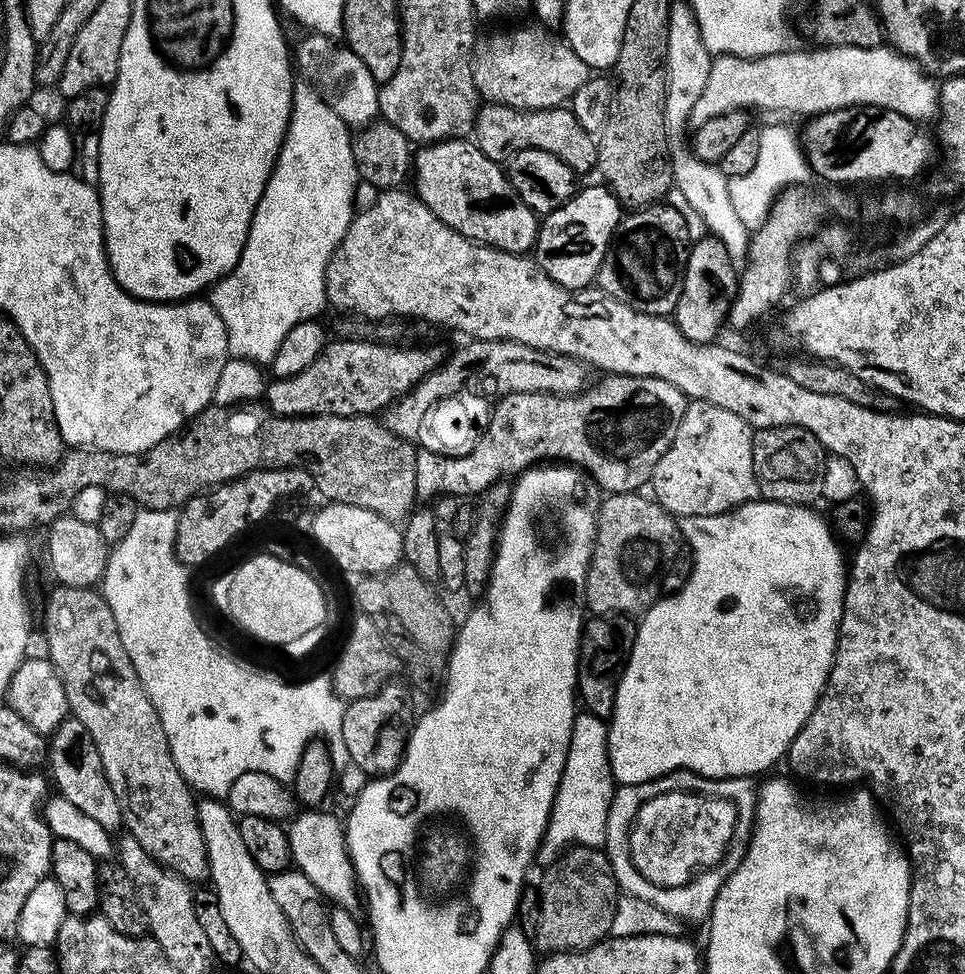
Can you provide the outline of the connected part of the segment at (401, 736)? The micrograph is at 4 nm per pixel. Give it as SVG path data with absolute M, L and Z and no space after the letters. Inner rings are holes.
M386 683L374 694L351 701L342 715L343 741L351 763L368 778L386 776L395 770L404 757L404 747L408 745L410 721L413 719L408 709L409 689L395 683Z

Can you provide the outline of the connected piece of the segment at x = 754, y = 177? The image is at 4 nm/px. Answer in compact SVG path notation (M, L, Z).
M772 124L769 128L761 127L759 134L758 162L754 165L754 170L745 176L734 176L729 179L730 199L734 204L735 213L749 230L764 225L772 203L784 189L807 185L807 180L813 179L814 176L797 133L795 136L790 129L783 128L780 124Z

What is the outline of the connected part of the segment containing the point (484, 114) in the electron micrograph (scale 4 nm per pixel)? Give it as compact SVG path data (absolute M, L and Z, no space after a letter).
M485 103L476 113L474 142L482 150L482 154L486 154L486 158L497 162L503 161L513 152L533 148L546 150L562 158L562 162L566 162L566 166L570 166L578 174L596 168L597 137L582 130L578 118L574 118L572 109L568 106L531 112L525 108L511 108L505 104Z

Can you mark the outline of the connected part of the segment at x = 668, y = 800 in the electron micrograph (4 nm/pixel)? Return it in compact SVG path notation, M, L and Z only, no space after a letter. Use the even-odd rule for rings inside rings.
M667 792L664 796L655 796L640 805L631 822L628 845L632 861L637 866L656 864L654 879L663 888L673 888L687 884L697 872L703 872L724 859L736 834L736 805L722 798L703 796L697 792Z

